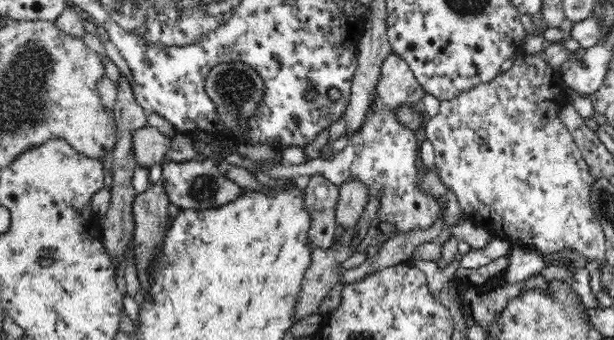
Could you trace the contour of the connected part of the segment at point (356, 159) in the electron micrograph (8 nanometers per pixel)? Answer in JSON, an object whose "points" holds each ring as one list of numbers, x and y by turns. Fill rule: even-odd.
{"points":[[391,55,381,63,381,78,377,81,375,89,375,97,371,103,371,109,367,111,363,125,355,131,351,136,348,144,338,154,335,154,329,161,320,161,319,158,312,159,302,164,294,164,283,166,283,164,275,167,267,167,261,169,272,179,287,179,292,180,300,175,315,175,322,173,322,176,327,178,331,183,340,186,351,180,359,180,361,184,365,184,368,200,377,198,379,200,379,209,376,214,377,225,380,223,391,224,396,228,396,234,413,233,413,231,423,231,429,229,431,225,435,225,442,218,443,211,439,200,434,195,429,195,424,189,420,189,419,166,417,161,420,160,421,143,417,141,417,129,410,129,408,125,401,123,396,117,396,113,403,107,409,106,413,108,413,112,421,119,425,116,422,99,425,96,425,91,421,84,415,79,411,68,405,60]]}

